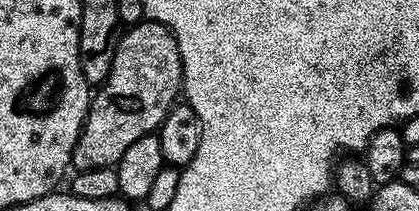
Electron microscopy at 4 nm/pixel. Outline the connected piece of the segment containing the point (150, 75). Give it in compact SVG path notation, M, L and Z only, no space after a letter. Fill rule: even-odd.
M152 20L128 27L117 39L117 51L115 60L111 60L111 72L106 76L104 82L100 83L98 90L101 91L98 94L96 91L92 95L89 115L85 117L85 127L82 128L79 140L73 149L71 166L74 171L116 167L123 152L127 152L127 148L131 148L131 144L135 144L135 140L161 129L163 120L169 114L169 109L178 101L183 90L181 53L173 31Z

